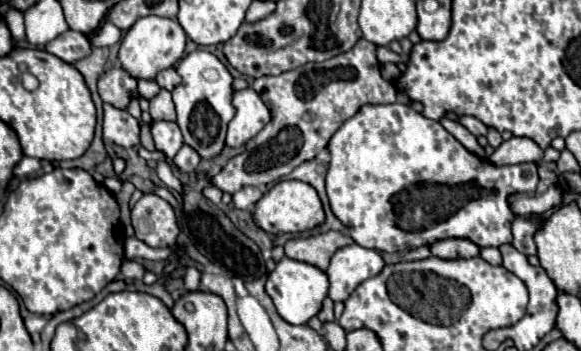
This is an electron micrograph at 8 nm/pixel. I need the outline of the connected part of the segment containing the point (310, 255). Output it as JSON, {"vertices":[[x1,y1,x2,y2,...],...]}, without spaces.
{"vertices":[[329,231,323,235,313,235,313,237,297,237,289,239,285,243,285,257,309,263,321,271,327,269,331,255,341,249,351,245,353,239,349,235,343,235,339,231]]}

